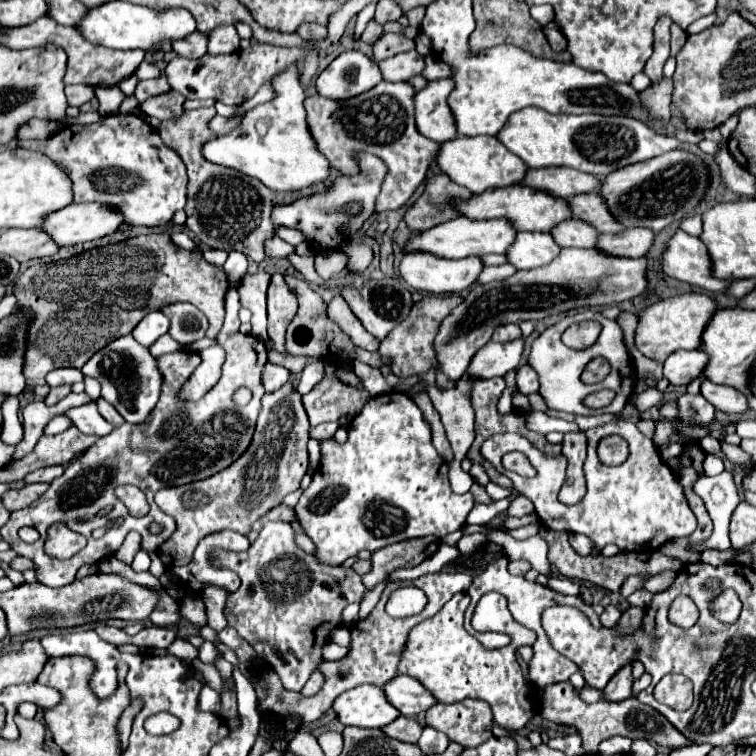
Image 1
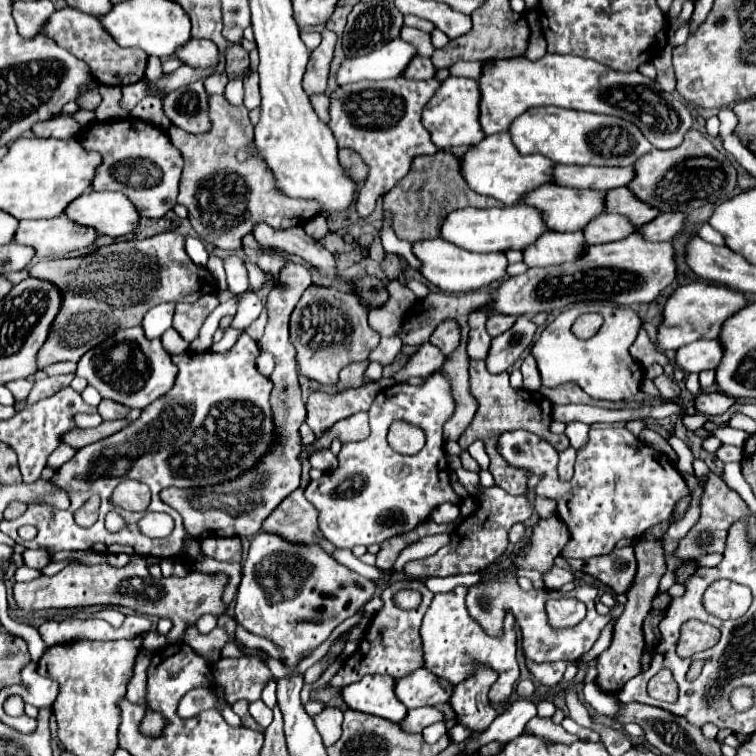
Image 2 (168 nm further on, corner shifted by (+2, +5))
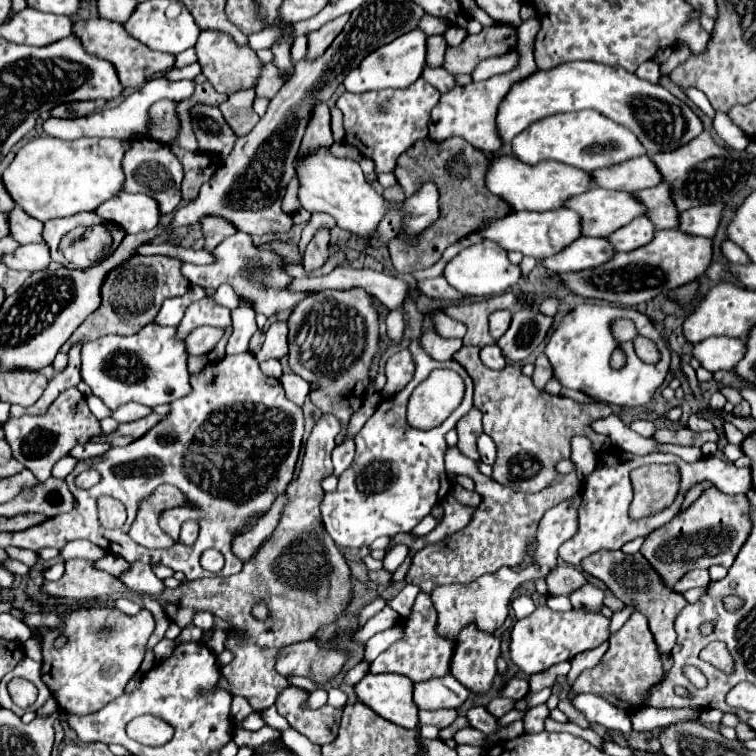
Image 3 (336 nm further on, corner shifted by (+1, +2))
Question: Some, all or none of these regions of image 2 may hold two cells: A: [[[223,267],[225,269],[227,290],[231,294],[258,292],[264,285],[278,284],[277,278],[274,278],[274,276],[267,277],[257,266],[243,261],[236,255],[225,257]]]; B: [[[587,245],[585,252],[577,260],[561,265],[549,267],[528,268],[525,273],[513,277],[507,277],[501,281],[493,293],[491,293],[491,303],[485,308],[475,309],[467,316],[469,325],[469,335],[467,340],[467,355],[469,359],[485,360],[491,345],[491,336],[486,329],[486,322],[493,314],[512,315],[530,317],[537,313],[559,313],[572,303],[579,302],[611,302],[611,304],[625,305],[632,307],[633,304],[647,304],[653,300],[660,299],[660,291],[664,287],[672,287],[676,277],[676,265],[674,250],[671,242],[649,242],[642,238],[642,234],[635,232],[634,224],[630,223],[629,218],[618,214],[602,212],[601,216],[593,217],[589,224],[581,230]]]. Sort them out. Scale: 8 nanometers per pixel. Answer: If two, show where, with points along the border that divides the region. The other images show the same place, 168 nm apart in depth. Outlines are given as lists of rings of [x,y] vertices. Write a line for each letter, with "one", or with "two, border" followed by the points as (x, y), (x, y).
A: two, border (245, 262), (244, 264), (248, 271), (247, 291)
B: two, border (634, 232), (619, 240), (587, 246)

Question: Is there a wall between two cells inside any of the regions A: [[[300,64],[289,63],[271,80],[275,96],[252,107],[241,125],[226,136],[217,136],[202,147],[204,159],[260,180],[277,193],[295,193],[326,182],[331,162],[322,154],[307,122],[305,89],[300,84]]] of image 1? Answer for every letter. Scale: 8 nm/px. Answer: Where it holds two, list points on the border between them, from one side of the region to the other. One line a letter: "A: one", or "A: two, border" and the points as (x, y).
A: one

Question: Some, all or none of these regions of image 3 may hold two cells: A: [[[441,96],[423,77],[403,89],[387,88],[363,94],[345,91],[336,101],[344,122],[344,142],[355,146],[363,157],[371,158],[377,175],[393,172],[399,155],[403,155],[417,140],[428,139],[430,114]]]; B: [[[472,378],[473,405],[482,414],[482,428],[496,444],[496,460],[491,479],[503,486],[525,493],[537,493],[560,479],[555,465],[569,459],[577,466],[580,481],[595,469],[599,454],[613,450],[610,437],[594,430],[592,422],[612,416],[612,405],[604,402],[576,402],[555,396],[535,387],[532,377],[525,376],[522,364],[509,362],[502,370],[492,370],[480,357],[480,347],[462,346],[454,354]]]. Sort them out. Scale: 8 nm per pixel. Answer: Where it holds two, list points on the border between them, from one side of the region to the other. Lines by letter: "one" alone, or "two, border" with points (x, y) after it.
A: one
B: two, border (598, 454), (583, 435), (575, 435), (570, 441), (570, 457)

